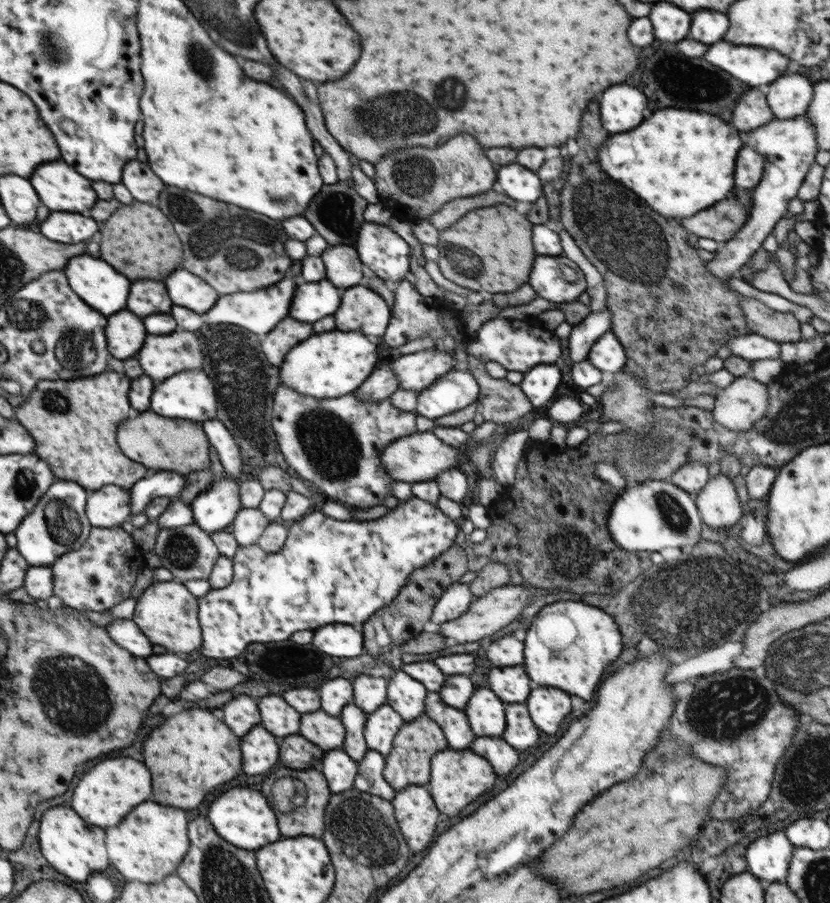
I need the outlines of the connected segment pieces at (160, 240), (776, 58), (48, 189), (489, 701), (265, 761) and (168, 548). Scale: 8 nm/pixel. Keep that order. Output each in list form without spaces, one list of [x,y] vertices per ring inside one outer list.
[[[134,202],[130,206],[120,206],[106,222],[102,230],[102,258],[112,264],[118,272],[126,272],[130,280],[164,280],[182,262],[182,244],[170,224],[170,220],[160,212],[160,208]]]
[[[724,41],[710,45],[704,59],[708,62],[712,62],[714,66],[722,68],[722,70],[726,70],[726,72],[730,72],[730,74],[738,78],[738,80],[742,80],[742,82],[746,82],[746,84],[750,84],[751,87],[756,88],[766,88],[779,76],[791,71],[790,68],[795,68],[788,57],[776,50],[734,46]]]
[[[46,162],[30,176],[42,204],[56,212],[86,212],[98,200],[89,178],[80,176],[66,162]]]
[[[480,688],[466,704],[466,716],[477,737],[502,736],[504,734],[504,704],[493,690]]]
[[[264,726],[252,728],[240,742],[244,772],[250,776],[264,774],[279,760],[276,738]]]
[[[195,523],[180,529],[161,529],[156,537],[154,552],[160,559],[162,568],[170,570],[174,580],[185,583],[191,580],[207,580],[212,573],[220,553],[215,543],[211,540],[210,534],[204,532]]]

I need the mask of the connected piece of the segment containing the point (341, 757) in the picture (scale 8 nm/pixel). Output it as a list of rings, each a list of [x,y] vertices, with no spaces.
[[[342,748],[325,751],[318,767],[325,776],[332,794],[338,794],[354,787],[358,774],[358,763],[352,760]]]

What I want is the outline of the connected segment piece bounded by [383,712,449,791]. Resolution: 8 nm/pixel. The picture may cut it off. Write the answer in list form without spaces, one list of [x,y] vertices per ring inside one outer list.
[[[424,712],[418,718],[405,721],[396,733],[390,754],[385,757],[383,777],[396,791],[412,784],[426,784],[430,780],[431,758],[449,748],[447,738],[440,725]]]

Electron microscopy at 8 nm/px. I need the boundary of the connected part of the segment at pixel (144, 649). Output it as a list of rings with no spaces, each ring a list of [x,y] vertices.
[[[115,619],[106,625],[105,629],[116,645],[132,652],[134,656],[146,658],[152,654],[150,640],[142,634],[142,630],[132,622],[132,619]]]

